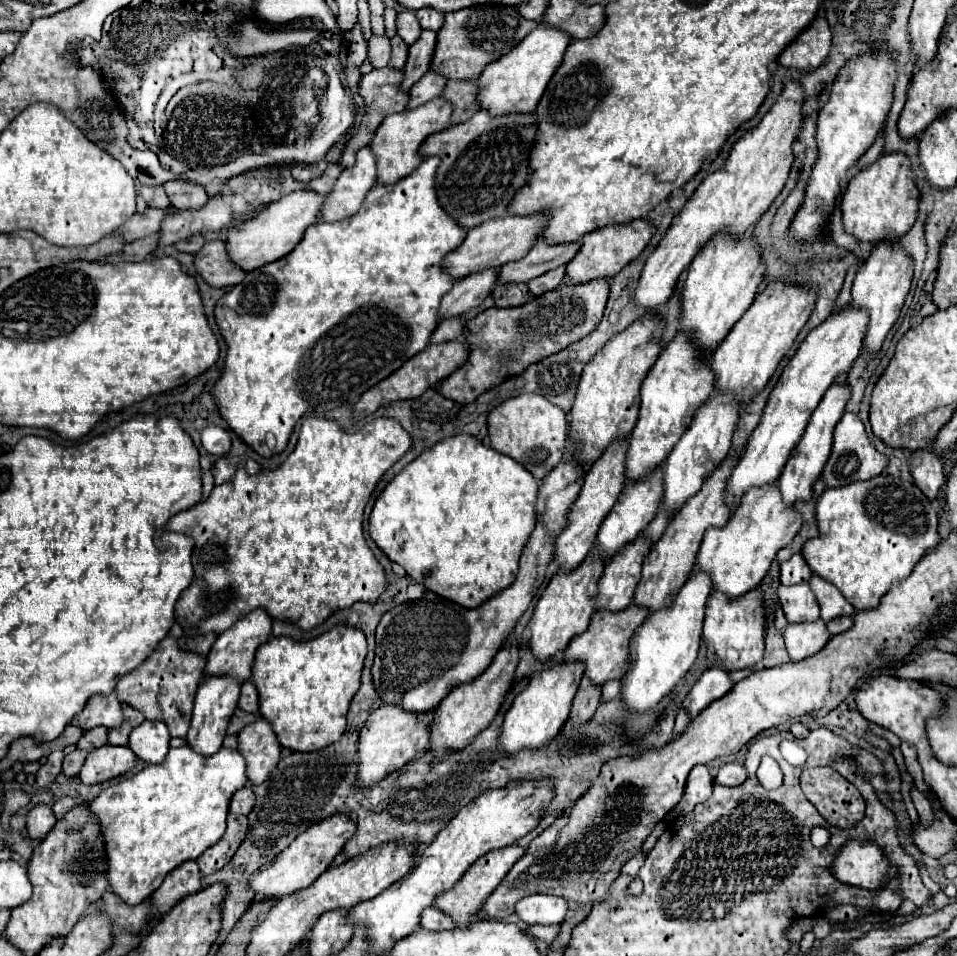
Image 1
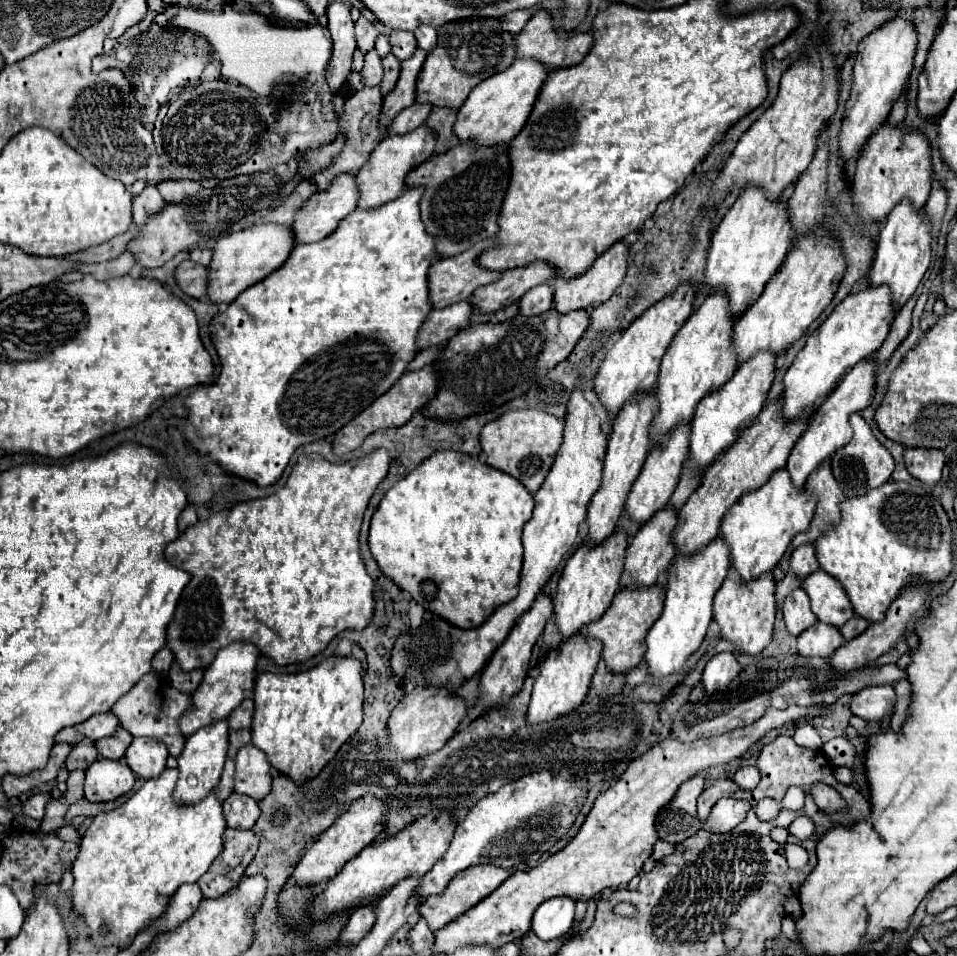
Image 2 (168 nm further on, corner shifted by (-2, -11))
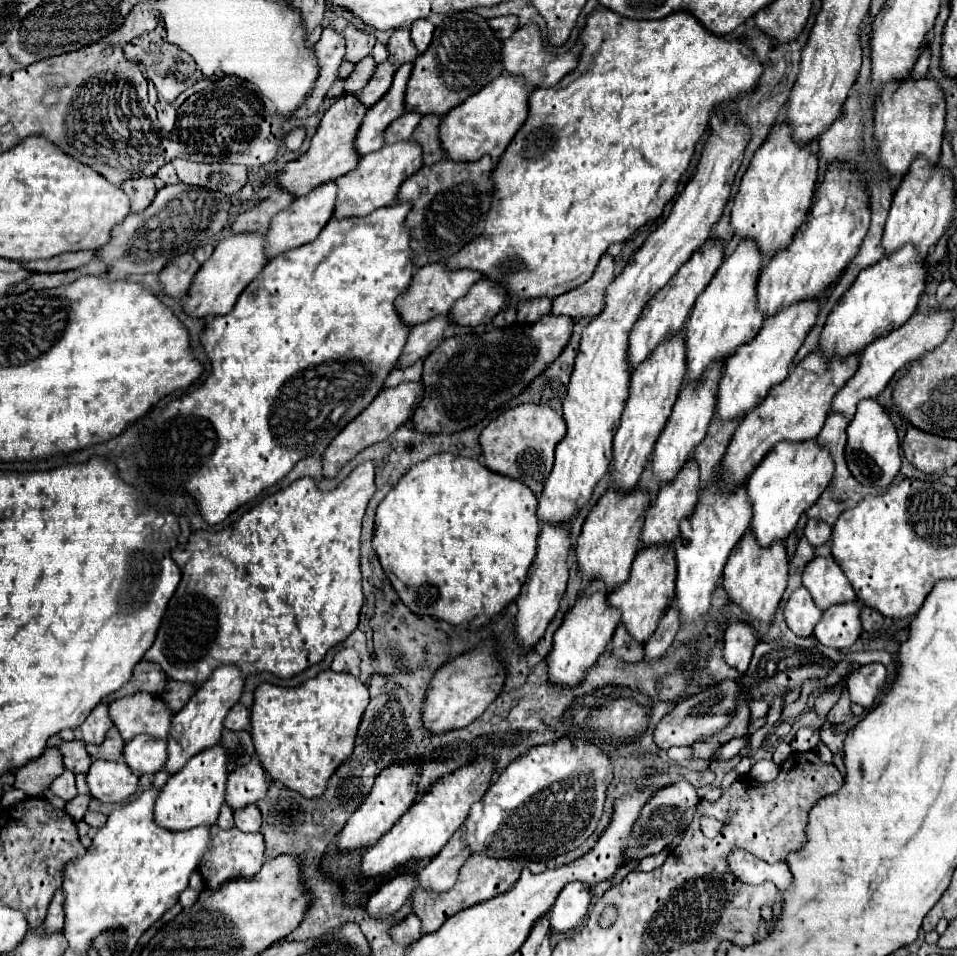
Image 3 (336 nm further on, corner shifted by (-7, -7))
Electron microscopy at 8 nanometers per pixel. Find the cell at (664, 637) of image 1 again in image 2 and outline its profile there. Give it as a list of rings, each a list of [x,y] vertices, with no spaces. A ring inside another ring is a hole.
[[[720,537],[700,553],[700,557],[688,557],[688,561],[672,561],[668,569],[666,599],[660,619],[646,635],[644,661],[648,665],[648,677],[662,681],[684,669],[684,663],[704,641],[706,629],[712,621],[712,601],[728,573],[728,549],[720,545]]]

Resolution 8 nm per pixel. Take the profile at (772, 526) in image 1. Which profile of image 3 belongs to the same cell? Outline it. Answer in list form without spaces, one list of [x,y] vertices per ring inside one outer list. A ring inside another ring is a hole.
[[[781,441],[775,445],[761,465],[749,475],[747,491],[753,501],[753,519],[751,529],[757,535],[759,545],[769,547],[775,541],[787,539],[787,535],[795,529],[801,513],[817,501],[817,497],[825,491],[833,477],[833,459],[829,455],[829,447],[819,441],[801,441],[797,445],[789,441]]]

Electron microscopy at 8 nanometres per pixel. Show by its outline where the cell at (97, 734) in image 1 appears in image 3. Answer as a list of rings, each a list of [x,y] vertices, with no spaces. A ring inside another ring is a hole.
[[[69,741],[69,743],[61,743],[59,751],[63,755],[63,765],[65,769],[77,773],[87,773],[91,767],[91,757],[85,751],[85,743],[83,741]]]

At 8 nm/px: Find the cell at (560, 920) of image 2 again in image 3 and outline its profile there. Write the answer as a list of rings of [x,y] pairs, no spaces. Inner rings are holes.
[[[581,881],[565,885],[551,909],[551,929],[553,931],[575,929],[587,915],[589,903],[591,903],[589,885]]]

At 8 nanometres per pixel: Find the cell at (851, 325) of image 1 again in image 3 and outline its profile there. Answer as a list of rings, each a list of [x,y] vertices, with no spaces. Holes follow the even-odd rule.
[[[903,245],[897,253],[885,255],[875,265],[865,267],[827,317],[819,341],[823,355],[831,359],[833,355],[847,357],[861,353],[869,341],[901,327],[915,313],[919,297],[925,291],[925,265],[925,259],[913,245]]]

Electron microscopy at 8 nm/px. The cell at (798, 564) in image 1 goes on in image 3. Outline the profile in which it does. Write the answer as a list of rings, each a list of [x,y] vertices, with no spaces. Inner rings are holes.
[[[809,519],[805,525],[805,537],[809,539],[811,545],[821,547],[823,543],[827,543],[831,539],[831,525],[827,525],[825,521]]]

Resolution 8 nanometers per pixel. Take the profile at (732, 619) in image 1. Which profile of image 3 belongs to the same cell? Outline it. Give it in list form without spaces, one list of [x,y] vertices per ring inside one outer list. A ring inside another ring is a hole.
[[[749,529],[741,537],[737,549],[733,549],[733,553],[725,563],[723,585],[725,585],[727,597],[731,601],[737,601],[747,615],[751,615],[753,619],[771,623],[777,611],[777,605],[781,601],[781,595],[787,587],[787,575],[789,575],[789,557],[783,541],[777,541],[775,545],[769,545],[769,547],[761,547],[753,531]]]

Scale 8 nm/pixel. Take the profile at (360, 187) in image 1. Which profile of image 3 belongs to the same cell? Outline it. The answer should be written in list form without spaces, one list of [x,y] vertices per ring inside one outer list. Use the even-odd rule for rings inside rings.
[[[323,183],[317,189],[309,191],[307,195],[297,197],[289,207],[285,207],[281,213],[277,213],[271,219],[271,225],[269,225],[265,255],[271,259],[271,257],[275,257],[275,255],[279,255],[283,251],[289,251],[289,249],[295,249],[295,247],[301,247],[301,245],[309,243],[309,241],[313,241],[333,215],[335,195],[337,195],[337,185],[335,183]]]

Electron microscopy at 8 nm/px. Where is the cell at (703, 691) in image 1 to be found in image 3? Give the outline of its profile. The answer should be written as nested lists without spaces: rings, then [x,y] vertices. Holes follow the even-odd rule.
[[[733,617],[733,621],[725,631],[725,649],[723,649],[725,661],[737,671],[745,673],[757,643],[759,643],[757,631],[749,623]]]

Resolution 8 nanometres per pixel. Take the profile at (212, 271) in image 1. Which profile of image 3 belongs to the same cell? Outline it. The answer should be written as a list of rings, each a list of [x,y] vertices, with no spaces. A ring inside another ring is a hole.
[[[183,253],[173,257],[165,269],[159,273],[159,283],[163,285],[165,295],[181,299],[185,297],[189,285],[191,285],[191,277],[199,271],[199,263],[195,261],[195,257],[191,253]]]

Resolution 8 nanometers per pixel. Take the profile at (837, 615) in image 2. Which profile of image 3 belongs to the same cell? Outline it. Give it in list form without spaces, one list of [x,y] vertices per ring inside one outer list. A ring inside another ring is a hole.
[[[815,557],[803,571],[803,587],[813,595],[815,605],[825,611],[831,605],[855,601],[855,591],[833,557]]]

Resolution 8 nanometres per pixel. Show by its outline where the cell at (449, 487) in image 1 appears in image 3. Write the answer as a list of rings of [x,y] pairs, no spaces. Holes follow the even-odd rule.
[[[443,453],[437,457],[429,457],[429,461],[421,461],[417,465],[413,465],[405,477],[401,477],[401,481],[389,491],[389,495],[381,501],[377,515],[375,515],[375,535],[373,535],[373,549],[379,557],[379,563],[385,571],[385,575],[389,577],[393,589],[397,591],[399,599],[419,617],[429,615],[441,621],[447,621],[449,625],[461,625],[461,627],[469,627],[471,621],[475,621],[477,625],[487,623],[493,615],[501,613],[511,601],[515,601],[515,597],[521,591],[521,585],[527,579],[527,571],[529,565],[533,563],[535,557],[535,547],[537,547],[537,537],[539,537],[539,521],[535,515],[537,509],[537,497],[533,495],[533,491],[525,485],[521,485],[519,481],[513,481],[511,477],[501,477],[499,473],[493,473],[489,469],[485,469],[479,461],[475,459],[465,459],[465,457],[453,457],[451,453]]]

